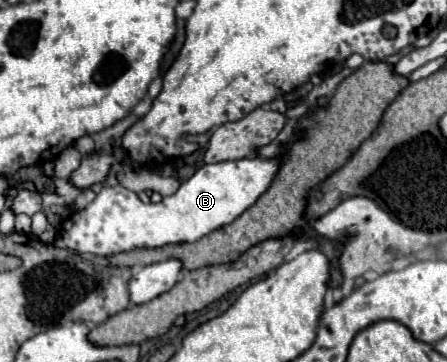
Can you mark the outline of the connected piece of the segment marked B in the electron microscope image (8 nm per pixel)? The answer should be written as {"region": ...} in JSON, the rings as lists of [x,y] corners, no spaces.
{"region":[[[290,143],[282,145],[278,157],[244,157],[236,161],[220,161],[202,165],[190,179],[182,181],[178,191],[160,203],[142,203],[134,191],[122,185],[104,185],[96,199],[82,211],[70,215],[60,225],[60,239],[66,249],[94,255],[116,255],[140,247],[162,247],[168,243],[192,243],[214,229],[232,223],[242,215],[274,181],[284,153]]]}

